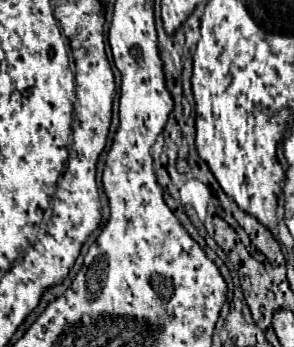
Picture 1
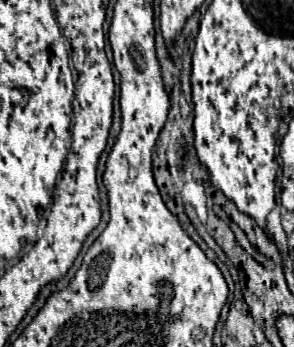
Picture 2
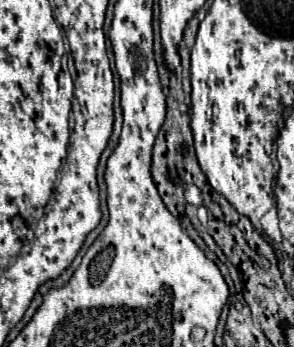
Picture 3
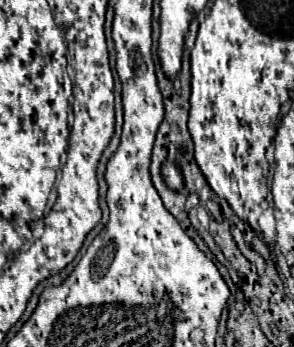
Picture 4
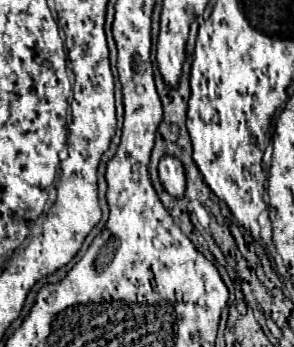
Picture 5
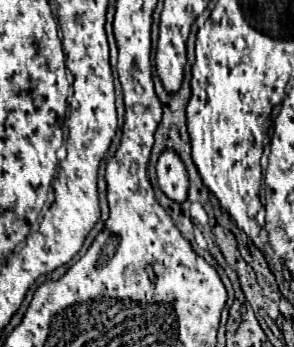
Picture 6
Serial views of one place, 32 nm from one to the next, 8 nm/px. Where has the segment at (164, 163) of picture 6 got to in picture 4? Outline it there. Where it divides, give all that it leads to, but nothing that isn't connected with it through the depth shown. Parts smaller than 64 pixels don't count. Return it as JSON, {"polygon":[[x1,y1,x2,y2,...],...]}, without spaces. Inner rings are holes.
{"polygon":[[166,162,166,164,162,166,162,172,164,172,164,178,166,178,166,182,168,182,168,186,170,186,172,190,180,190,180,188,184,186,182,172,180,172,180,168,178,168,176,164]]}

